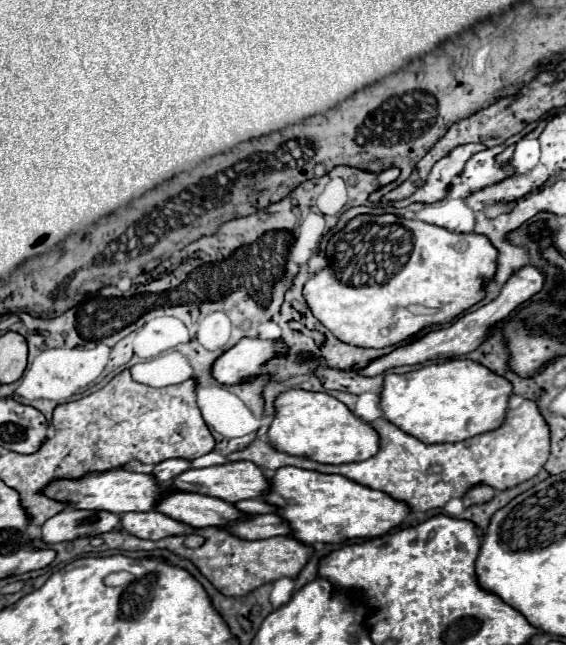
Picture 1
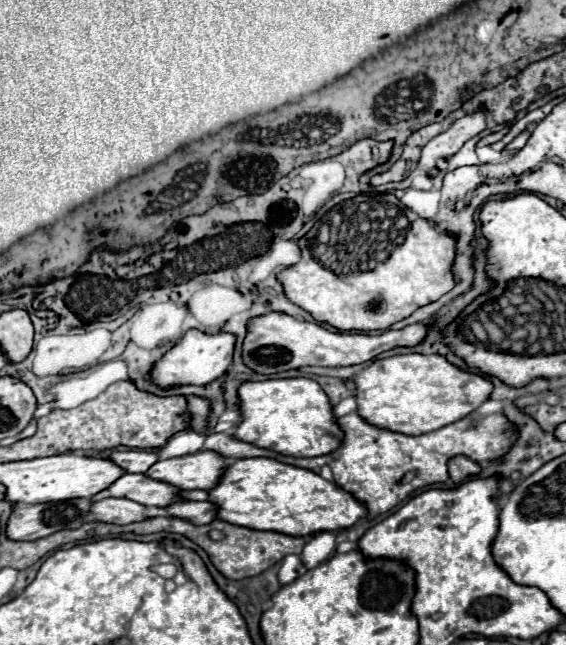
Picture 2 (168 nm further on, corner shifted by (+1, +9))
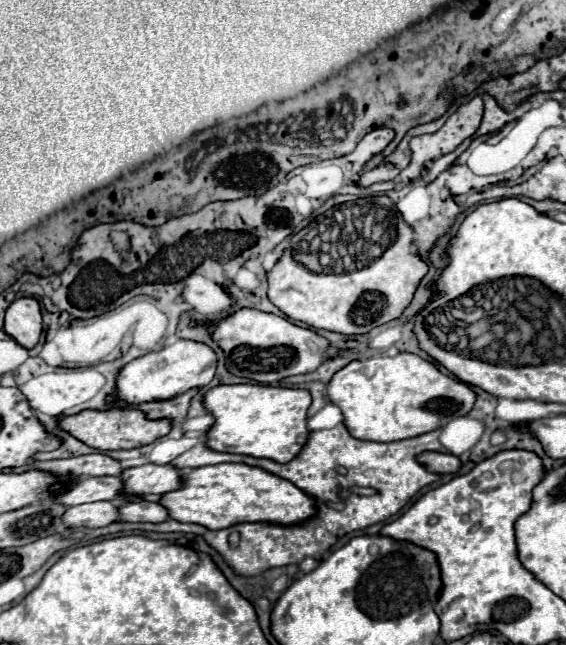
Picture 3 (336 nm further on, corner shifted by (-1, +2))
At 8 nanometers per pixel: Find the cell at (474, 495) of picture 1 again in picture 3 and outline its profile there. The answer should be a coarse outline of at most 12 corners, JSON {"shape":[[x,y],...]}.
{"shape":[[422,453],[418,461],[432,473],[458,473],[462,461],[448,453]]}

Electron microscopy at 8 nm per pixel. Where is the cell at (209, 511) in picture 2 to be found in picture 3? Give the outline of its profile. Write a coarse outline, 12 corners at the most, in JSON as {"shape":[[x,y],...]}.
{"shape":[[122,503],[120,521],[168,521],[160,503]]}

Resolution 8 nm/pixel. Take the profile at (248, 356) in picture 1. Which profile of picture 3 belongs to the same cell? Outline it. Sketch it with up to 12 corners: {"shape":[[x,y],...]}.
{"shape":[[178,339],[130,361],[116,379],[132,405],[206,387],[216,353]]}

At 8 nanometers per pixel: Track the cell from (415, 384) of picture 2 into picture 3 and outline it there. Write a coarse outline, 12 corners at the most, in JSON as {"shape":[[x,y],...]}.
{"shape":[[412,353],[352,361],[328,383],[352,437],[436,431],[476,403]]}

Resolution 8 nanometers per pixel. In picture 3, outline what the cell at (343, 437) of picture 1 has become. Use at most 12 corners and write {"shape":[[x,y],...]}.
{"shape":[[218,385],[208,447],[290,463],[308,443],[306,389]]}

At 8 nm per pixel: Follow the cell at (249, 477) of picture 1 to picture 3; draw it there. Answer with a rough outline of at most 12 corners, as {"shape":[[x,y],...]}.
{"shape":[[174,465],[124,469],[124,491],[134,495],[180,489]]}

